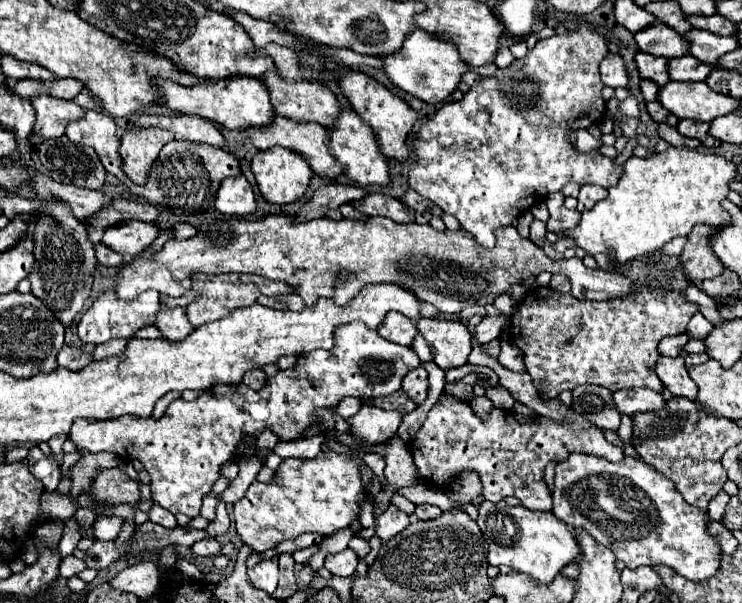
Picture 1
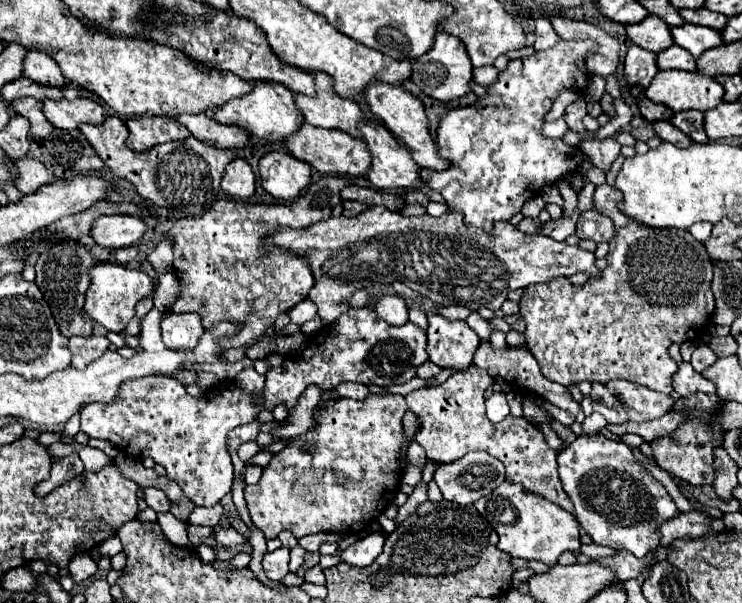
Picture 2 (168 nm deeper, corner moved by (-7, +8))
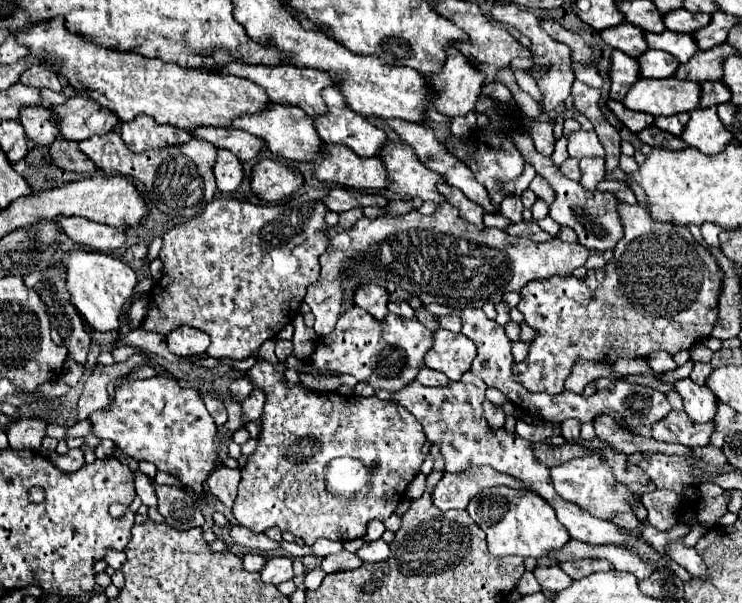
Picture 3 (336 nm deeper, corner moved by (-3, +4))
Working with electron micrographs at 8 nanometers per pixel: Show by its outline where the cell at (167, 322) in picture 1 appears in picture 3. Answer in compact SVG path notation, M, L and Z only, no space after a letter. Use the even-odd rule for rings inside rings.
M178 326L176 330L172 330L166 336L168 342L168 350L176 356L190 356L190 354L198 354L204 352L210 344L210 338L206 332L190 328L190 326Z

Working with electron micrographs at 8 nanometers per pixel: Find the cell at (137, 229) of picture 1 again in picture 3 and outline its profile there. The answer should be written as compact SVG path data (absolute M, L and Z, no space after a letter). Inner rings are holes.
M56 218L62 224L64 234L76 244L84 244L90 250L98 252L112 252L118 250L126 242L126 232L114 226L88 222L86 218Z

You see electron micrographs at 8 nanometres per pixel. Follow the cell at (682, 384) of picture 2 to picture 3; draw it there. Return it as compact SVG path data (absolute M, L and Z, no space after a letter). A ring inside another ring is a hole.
M682 378L674 384L676 392L682 396L684 402L684 412L694 420L694 422L708 422L716 416L718 410L718 398L708 390L706 386L700 386L692 382L690 378Z

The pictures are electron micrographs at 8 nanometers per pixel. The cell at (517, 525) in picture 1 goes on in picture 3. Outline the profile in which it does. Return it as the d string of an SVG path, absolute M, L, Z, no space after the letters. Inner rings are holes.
M506 486L488 488L468 504L468 514L486 532L488 550L494 556L522 556L522 558L542 558L552 550L560 550L568 544L570 534L558 522L554 508L534 492L512 490Z

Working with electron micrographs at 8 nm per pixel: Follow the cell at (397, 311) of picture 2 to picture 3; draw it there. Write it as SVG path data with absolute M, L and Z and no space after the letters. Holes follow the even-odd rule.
M374 284L362 286L356 292L354 302L356 302L356 306L364 308L368 314L372 314L378 320L386 318L386 314L388 314L388 292L382 286L374 286Z

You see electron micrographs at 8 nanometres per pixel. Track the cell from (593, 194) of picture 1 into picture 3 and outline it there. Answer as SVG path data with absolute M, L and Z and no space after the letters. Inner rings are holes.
M620 202L618 204L618 214L620 214L620 220L622 220L622 226L624 226L624 236L622 240L616 244L614 248L614 258L602 268L602 270L590 270L586 274L586 278L574 278L574 276L568 276L568 278L550 278L548 282L528 282L522 290L520 290L520 304L518 304L518 310L524 314L524 322L534 328L536 336L534 340L530 342L530 350L528 350L528 356L516 364L514 368L514 376L516 380L530 392L548 392L548 394L560 394L564 392L564 380L568 378L568 374L572 372L572 366L580 360L594 360L594 362L608 362L608 364L614 364L616 360L620 358L626 358L626 360L636 360L636 358L648 358L650 354L658 352L658 350L666 350L666 352L678 352L678 350L690 350L698 340L702 338L708 338L710 332L712 332L712 326L716 322L716 314L718 314L718 294L720 294L720 282L722 282L722 276L724 272L718 268L714 256L704 250L696 240L694 236L690 234L688 228L684 226L674 226L674 224L660 224L660 222L654 222L648 212L640 206L640 204L626 204L626 202Z

